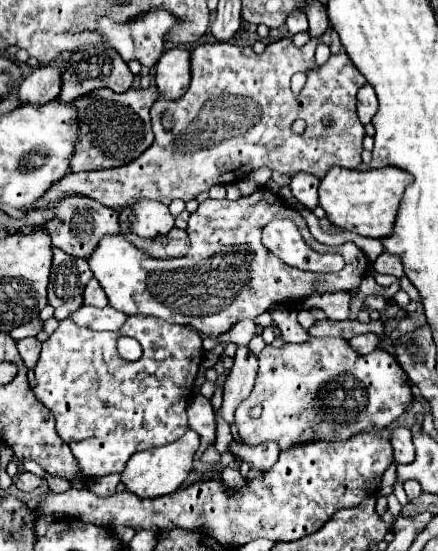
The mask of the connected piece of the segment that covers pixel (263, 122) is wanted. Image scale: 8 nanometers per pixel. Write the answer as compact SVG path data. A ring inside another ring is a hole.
M329 27L327 31L325 31L325 34L319 38L311 38L311 41L307 43L307 45L303 45L303 47L295 47L293 45L293 41L291 39L279 39L279 41L275 41L275 43L271 43L271 45L267 45L265 47L265 51L261 53L261 55L257 55L251 47L237 47L237 45L229 45L229 43L205 43L205 45L199 45L197 49L193 49L193 57L191 57L191 75L193 75L193 79L191 79L191 87L187 89L187 93L181 97L181 99L177 99L177 101L155 101L153 103L153 107L151 107L151 125L153 125L153 133L155 133L155 143L143 153L143 155L139 155L135 161L131 161L131 163L127 163L127 165L123 165L123 167L115 167L115 169L103 169L103 171L87 171L87 173L67 173L57 185L53 185L37 203L33 203L31 205L31 209L45 209L45 207L53 207L53 205L57 205L61 199L65 199L67 195L81 195L81 197L91 197L91 199L95 199L95 201L99 201L101 205L105 205L105 207L109 207L109 209L115 209L115 211L121 211L123 207L129 207L131 203L137 203L137 201L141 201L141 199L153 199L153 201L161 201L161 203L165 203L165 205L169 205L173 199L183 199L183 201L191 201L191 199L195 199L199 193L203 193L203 191L209 191L213 185L227 185L227 183L237 183L237 181L241 181L241 179L247 179L247 175L249 173L253 173L255 169L259 169L259 167L269 167L269 169L273 169L273 171L279 171L279 173L285 173L285 175L297 175L297 173L309 173L309 175L315 175L315 177L319 177L319 179L323 179L325 175L327 175L327 171L331 169L331 167L345 167L345 169L357 169L359 165L361 165L361 151L363 151L363 137L365 137L365 129L363 129L363 125L361 125L361 121L359 121L359 117L357 117L357 109L355 109L355 95L357 95L357 91L359 91L359 87L361 85L365 85L367 83L367 79L357 71L357 67L349 61L349 57L347 57L347 53L343 51L343 45L341 45L341 41L339 41L339 35L333 31L333 27ZM319 38L320 38L320 43L324 42L326 43L330 48L331 48L331 57L329 57L329 61L325 63L325 65L317 65L315 63L315 47L317 47L317 43L319 43ZM293 73L305 73L307 75L307 83L305 83L305 87L301 89L301 93L299 95L293 95L293 91L291 91L291 77L293 77ZM163 111L167 111L167 113L171 113L171 117L173 117L173 131L165 131L163 129L163 125L161 125L161 119L159 119L159 115L163 113ZM323 117L331 117L333 119L333 125L331 127L325 127L323 125ZM295 119L303 119L305 123L307 123L307 129L305 129L305 133L303 135L295 135L293 131L291 131L291 123L295 121Z

